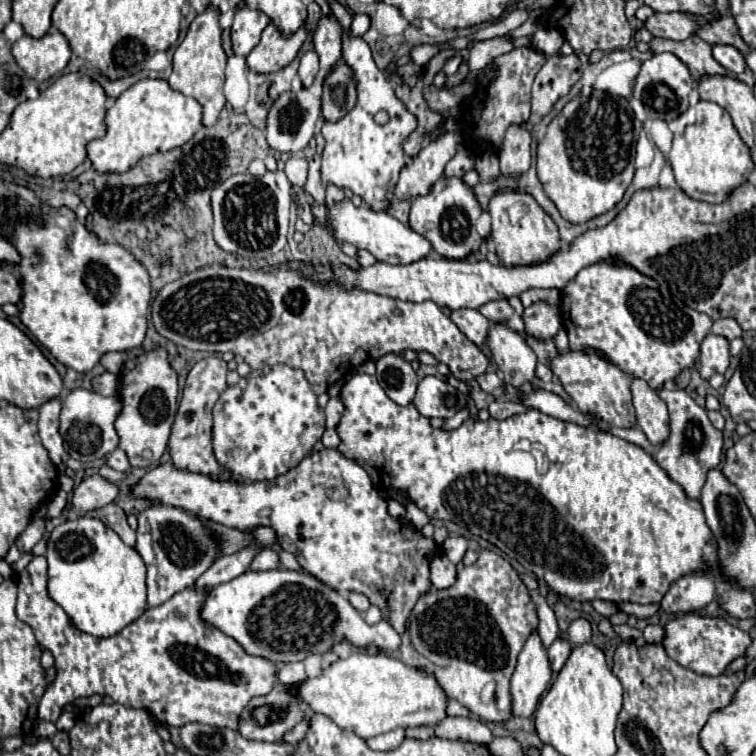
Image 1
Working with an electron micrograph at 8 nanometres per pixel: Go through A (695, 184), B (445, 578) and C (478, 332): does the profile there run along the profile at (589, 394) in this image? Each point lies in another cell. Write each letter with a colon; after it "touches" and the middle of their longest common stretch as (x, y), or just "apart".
A: apart
B: apart
C: apart

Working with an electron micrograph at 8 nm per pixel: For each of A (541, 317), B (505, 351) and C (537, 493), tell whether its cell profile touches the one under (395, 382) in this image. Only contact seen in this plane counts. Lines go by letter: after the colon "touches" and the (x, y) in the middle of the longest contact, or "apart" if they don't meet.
A: apart
B: apart
C: touches (388, 396)

